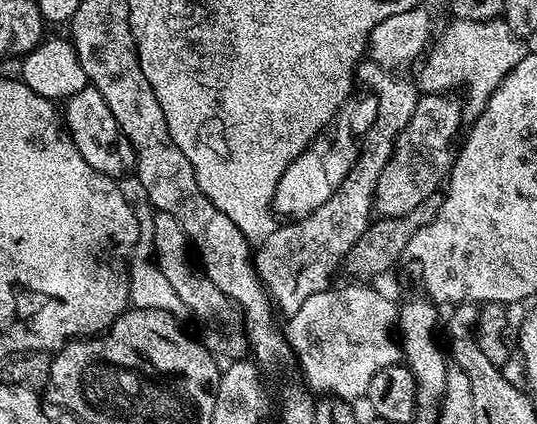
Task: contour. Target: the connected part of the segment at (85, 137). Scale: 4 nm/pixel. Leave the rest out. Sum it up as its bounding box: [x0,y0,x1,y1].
[63,86,134,180]

